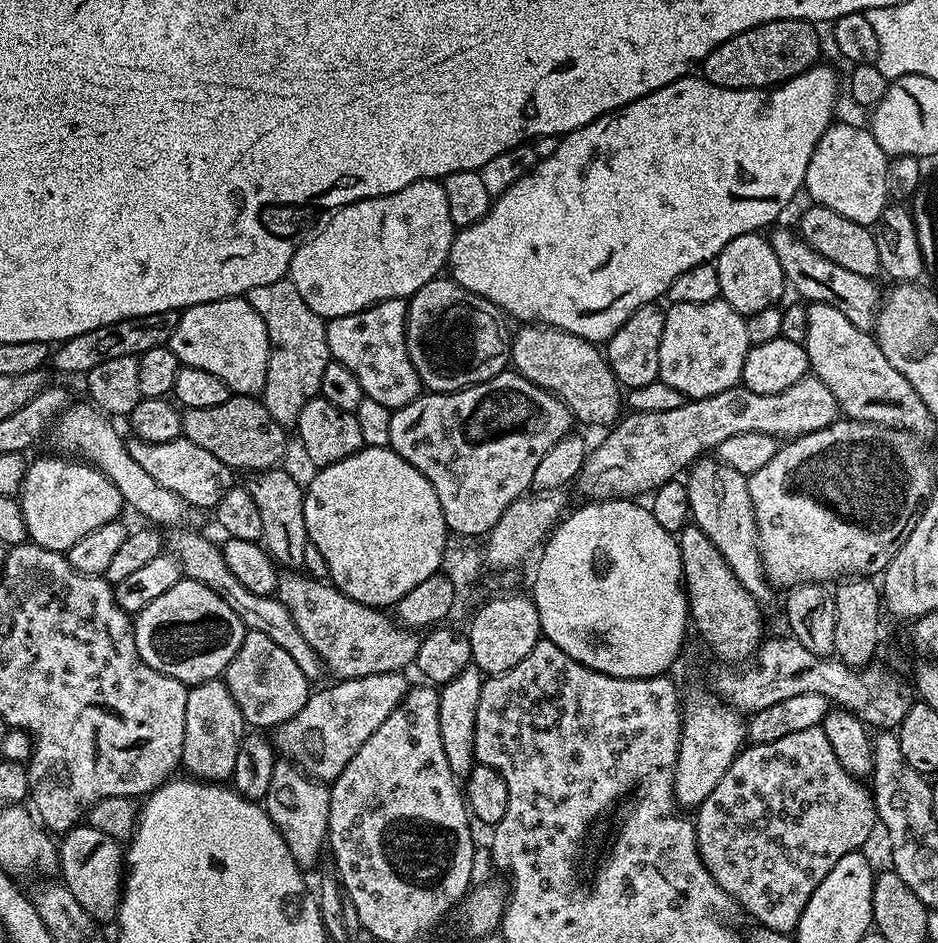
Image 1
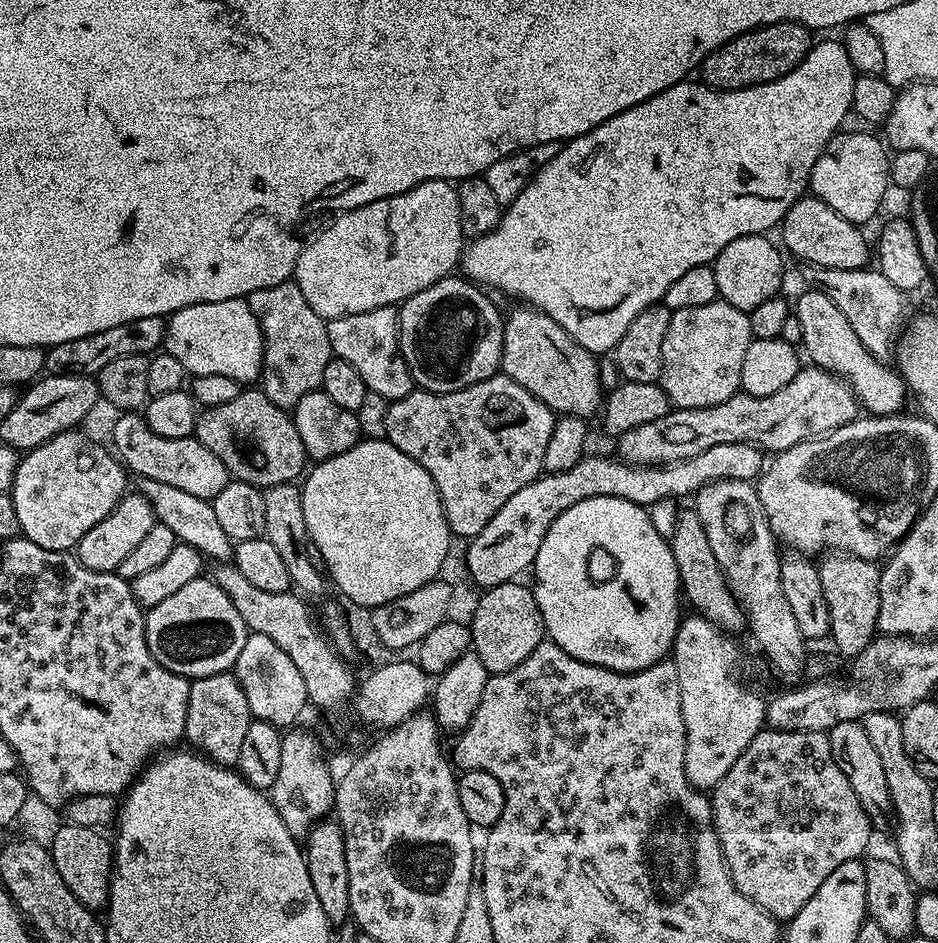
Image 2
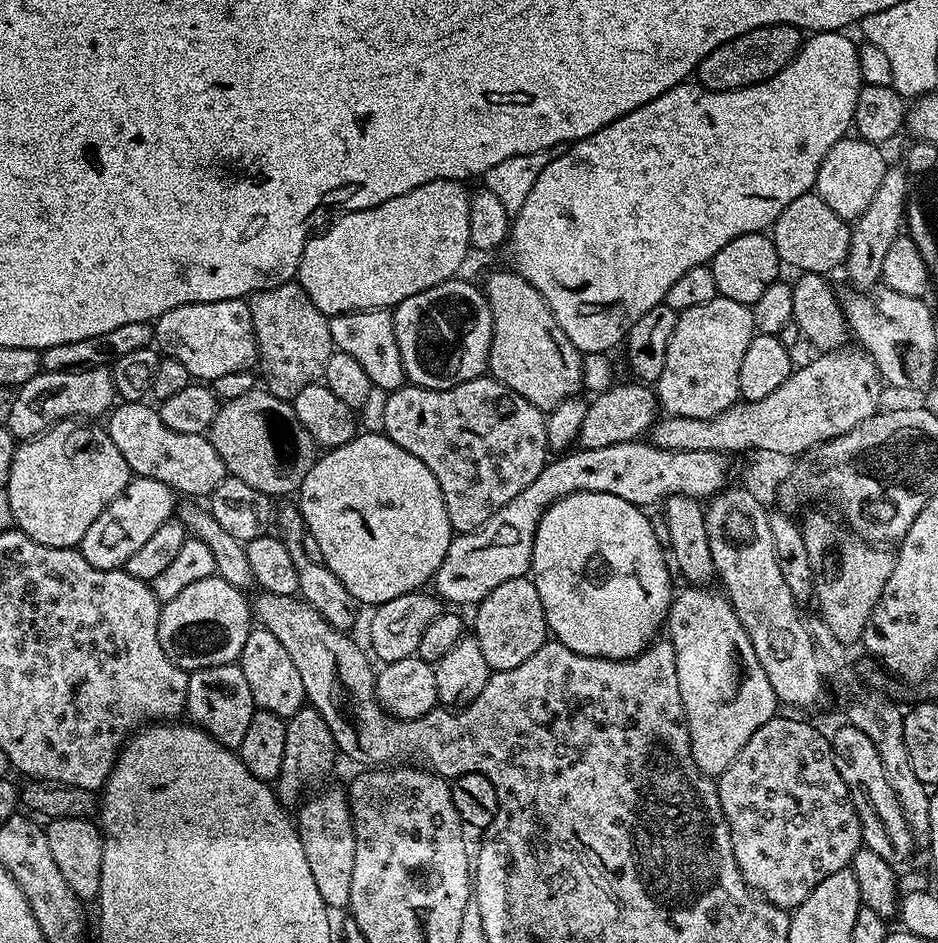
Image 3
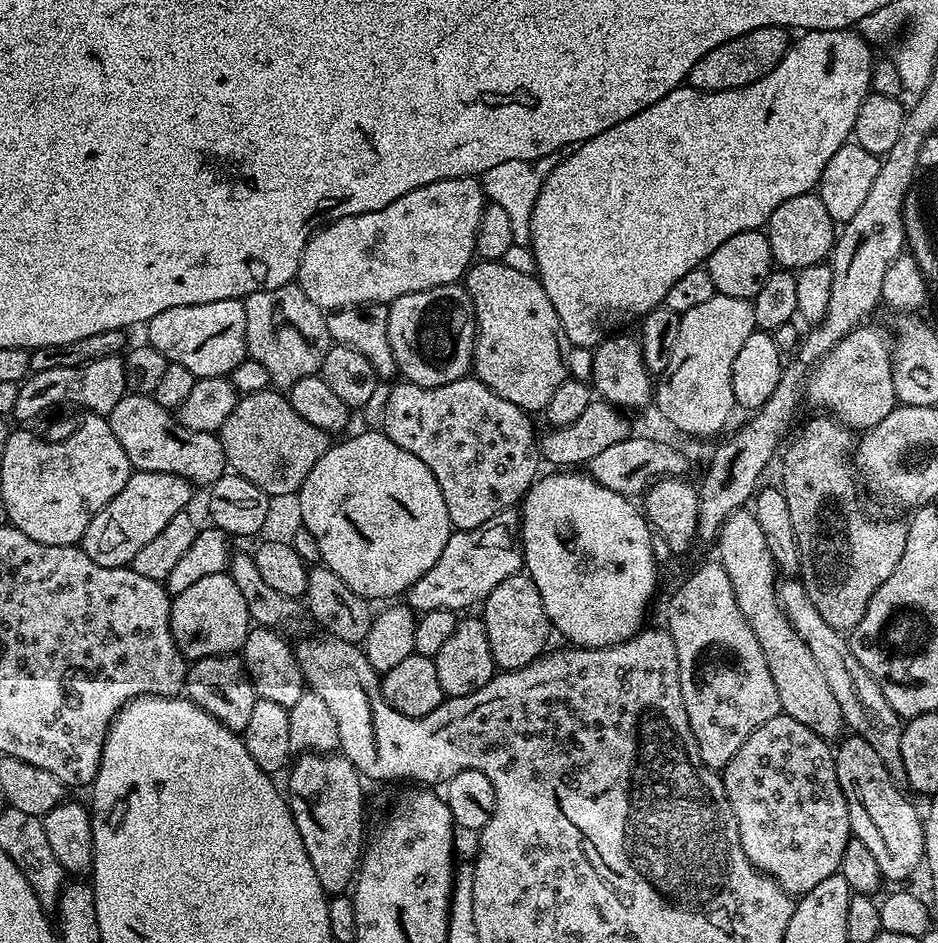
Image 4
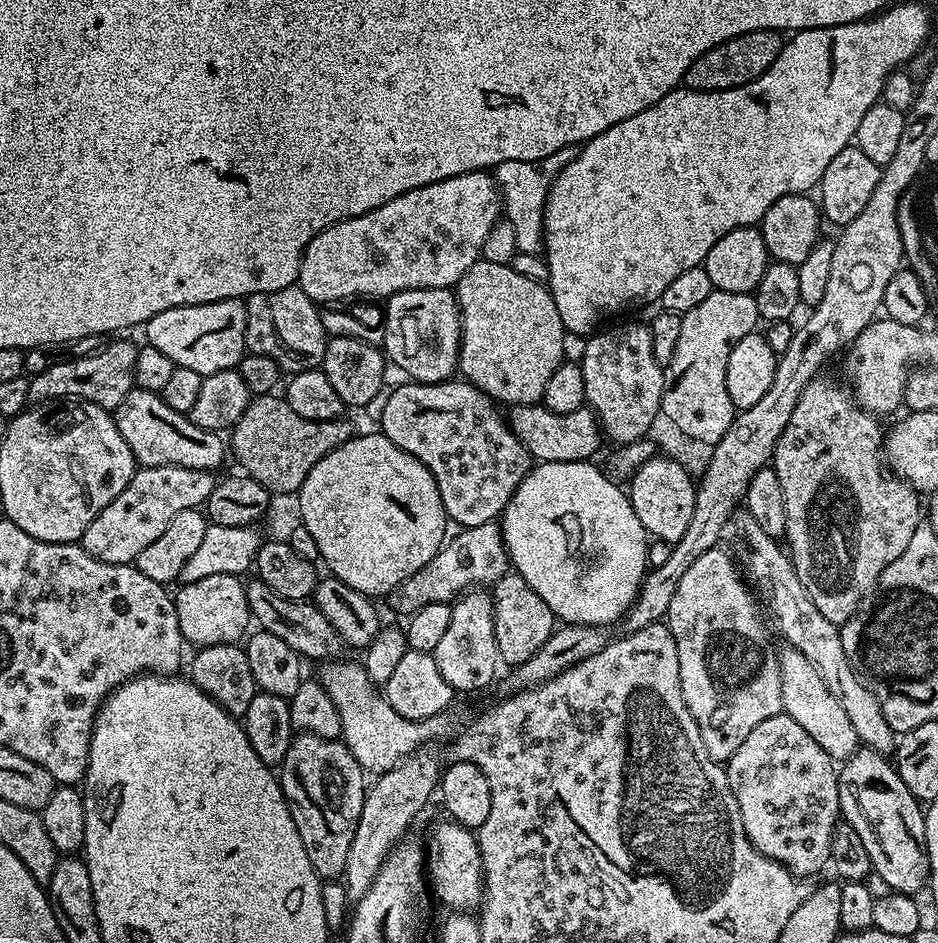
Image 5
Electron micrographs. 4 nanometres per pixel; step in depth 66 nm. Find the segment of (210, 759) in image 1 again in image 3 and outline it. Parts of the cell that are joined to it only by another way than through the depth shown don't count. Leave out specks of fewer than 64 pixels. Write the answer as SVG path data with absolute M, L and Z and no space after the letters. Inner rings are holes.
M239 663L210 666L191 673L186 690L186 716L196 727L208 732L222 746L239 749L246 729L250 727L250 718L257 711L254 694L242 674Z

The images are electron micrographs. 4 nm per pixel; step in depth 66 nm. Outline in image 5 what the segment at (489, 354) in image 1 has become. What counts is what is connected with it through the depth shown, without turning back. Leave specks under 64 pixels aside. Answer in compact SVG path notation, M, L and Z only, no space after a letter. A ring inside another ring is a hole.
M411 288L387 297L388 309L384 312L382 351L405 372L405 377L418 384L442 384L453 379L460 363L460 307L452 288Z

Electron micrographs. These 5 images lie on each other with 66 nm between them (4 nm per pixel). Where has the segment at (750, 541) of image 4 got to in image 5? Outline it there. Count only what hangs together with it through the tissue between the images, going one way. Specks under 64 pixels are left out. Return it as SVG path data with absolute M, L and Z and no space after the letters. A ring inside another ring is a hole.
M785 647L779 653L779 658L783 711L794 718L794 722L798 722L798 726L802 726L802 730L806 730L806 734L810 734L810 738L814 738L814 742L818 742L818 746L822 746L822 750L826 750L832 760L843 762L851 758L856 753L858 741L854 725L850 723L846 710L842 710L842 702L838 702L838 698L826 690L826 682L822 682L818 670L810 666L808 659L799 650Z

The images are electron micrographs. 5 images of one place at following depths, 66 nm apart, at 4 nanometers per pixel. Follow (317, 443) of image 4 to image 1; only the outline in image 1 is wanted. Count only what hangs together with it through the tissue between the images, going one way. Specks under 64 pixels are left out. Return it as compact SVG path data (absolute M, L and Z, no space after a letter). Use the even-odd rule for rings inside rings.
M232 394L222 406L184 408L180 430L183 439L194 442L194 446L202 446L202 450L214 454L227 468L241 468L244 474L275 469L284 456L286 429L270 418L270 410L266 410L263 399L254 396Z

